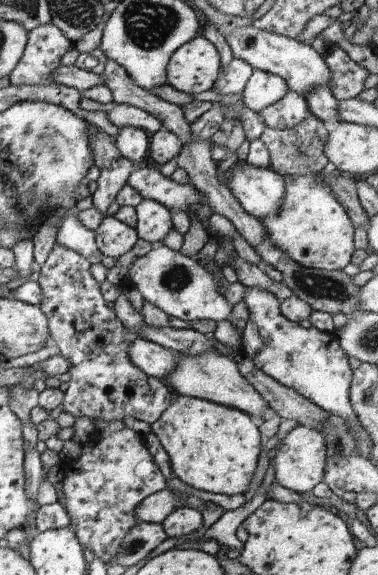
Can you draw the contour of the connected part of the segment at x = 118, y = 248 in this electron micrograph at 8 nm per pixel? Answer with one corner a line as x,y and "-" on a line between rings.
115,216
104,217
102,224
95,231
96,247
105,255
106,261
110,258
118,260
128,254
138,240
140,236
135,228
123,224

